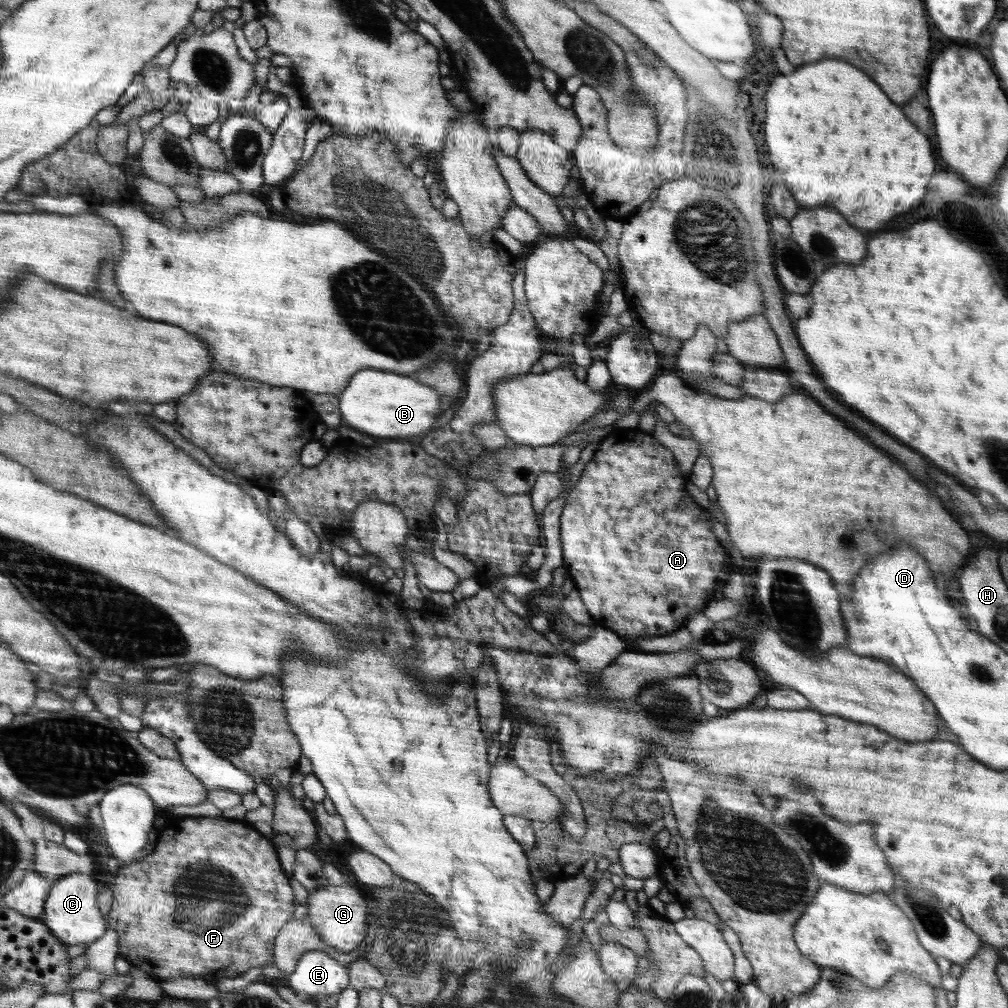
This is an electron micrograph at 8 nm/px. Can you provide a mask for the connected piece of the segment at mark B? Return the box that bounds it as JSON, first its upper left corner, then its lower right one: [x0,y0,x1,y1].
[339,368,438,439]

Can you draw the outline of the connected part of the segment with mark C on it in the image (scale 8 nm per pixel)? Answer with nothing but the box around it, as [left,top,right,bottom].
[41,872,108,946]

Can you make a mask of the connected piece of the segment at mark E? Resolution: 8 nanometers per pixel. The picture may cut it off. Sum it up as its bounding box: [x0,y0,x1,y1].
[284,951,348,999]

